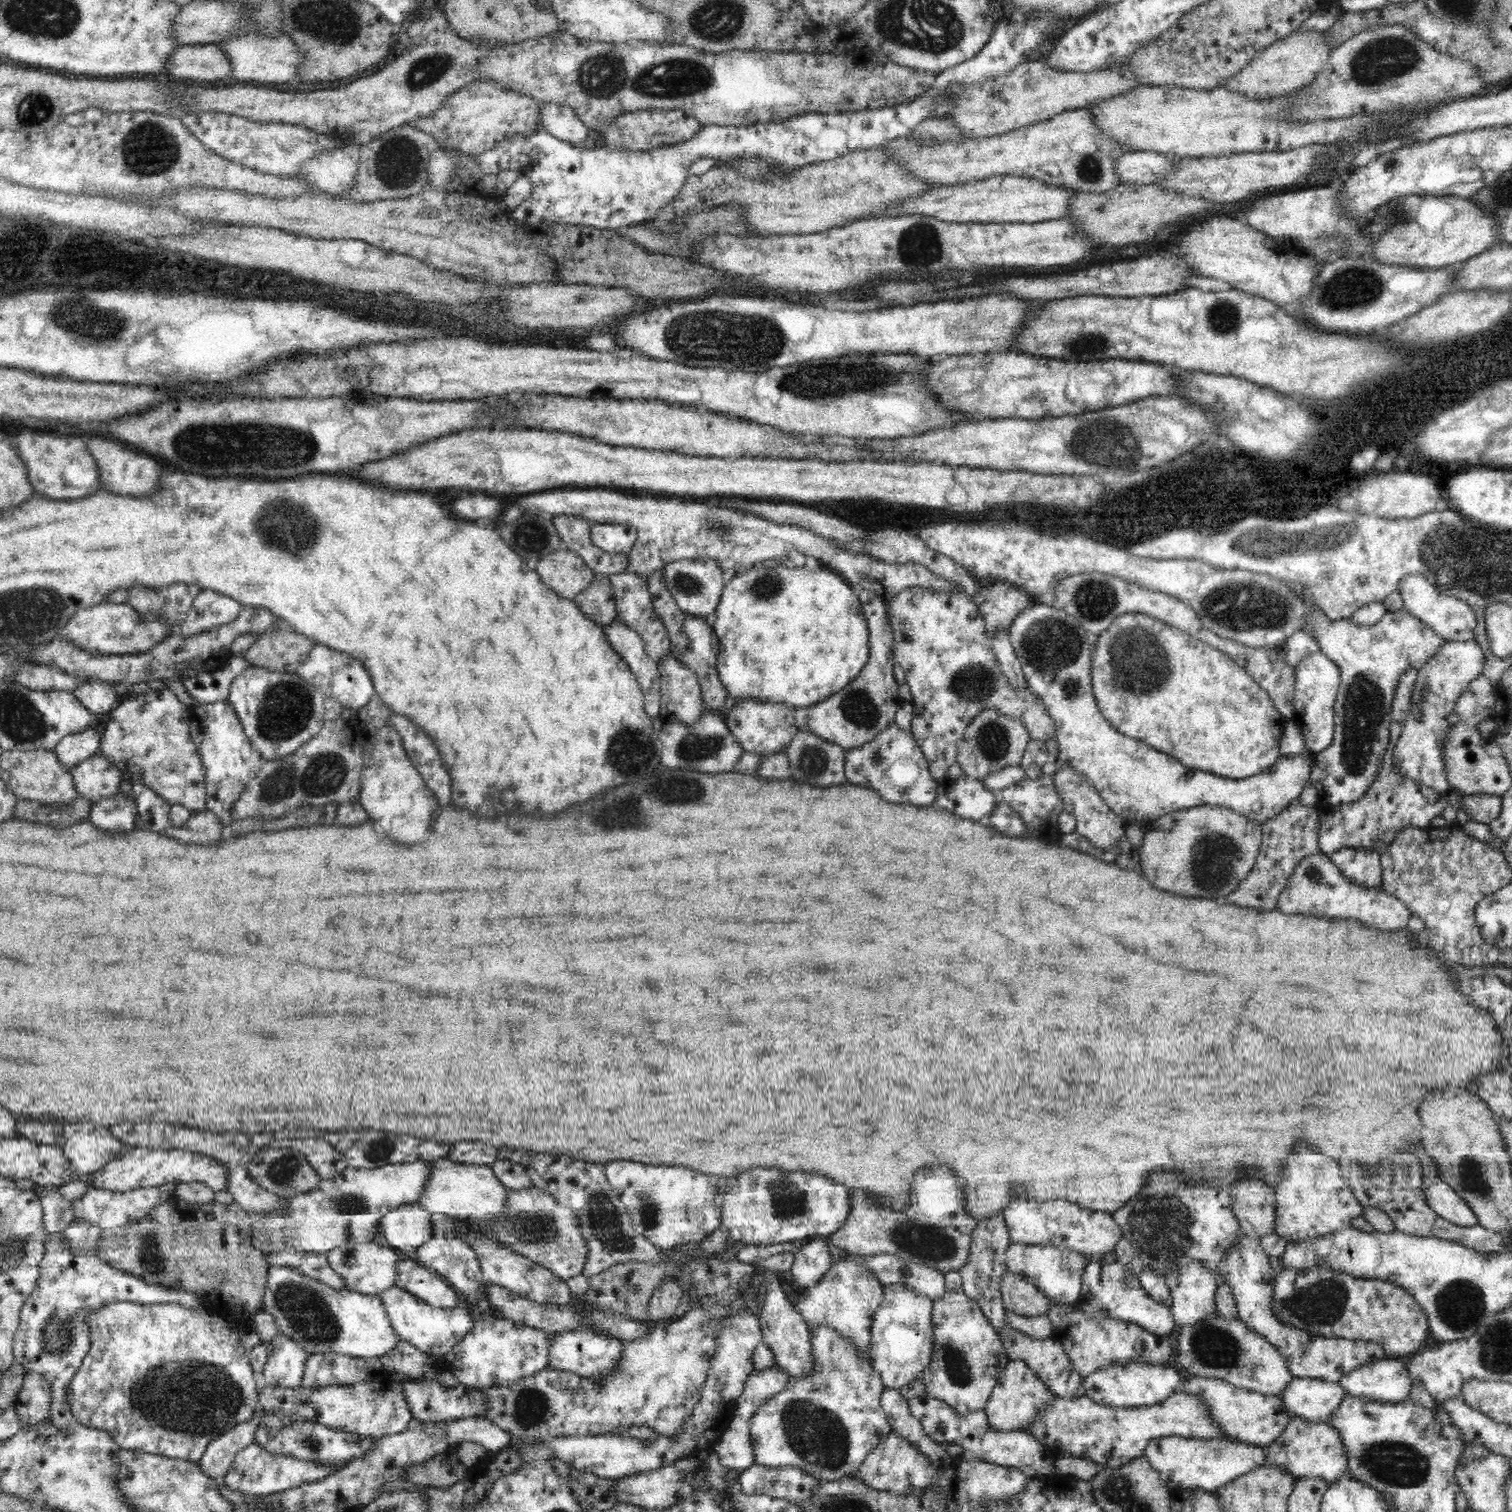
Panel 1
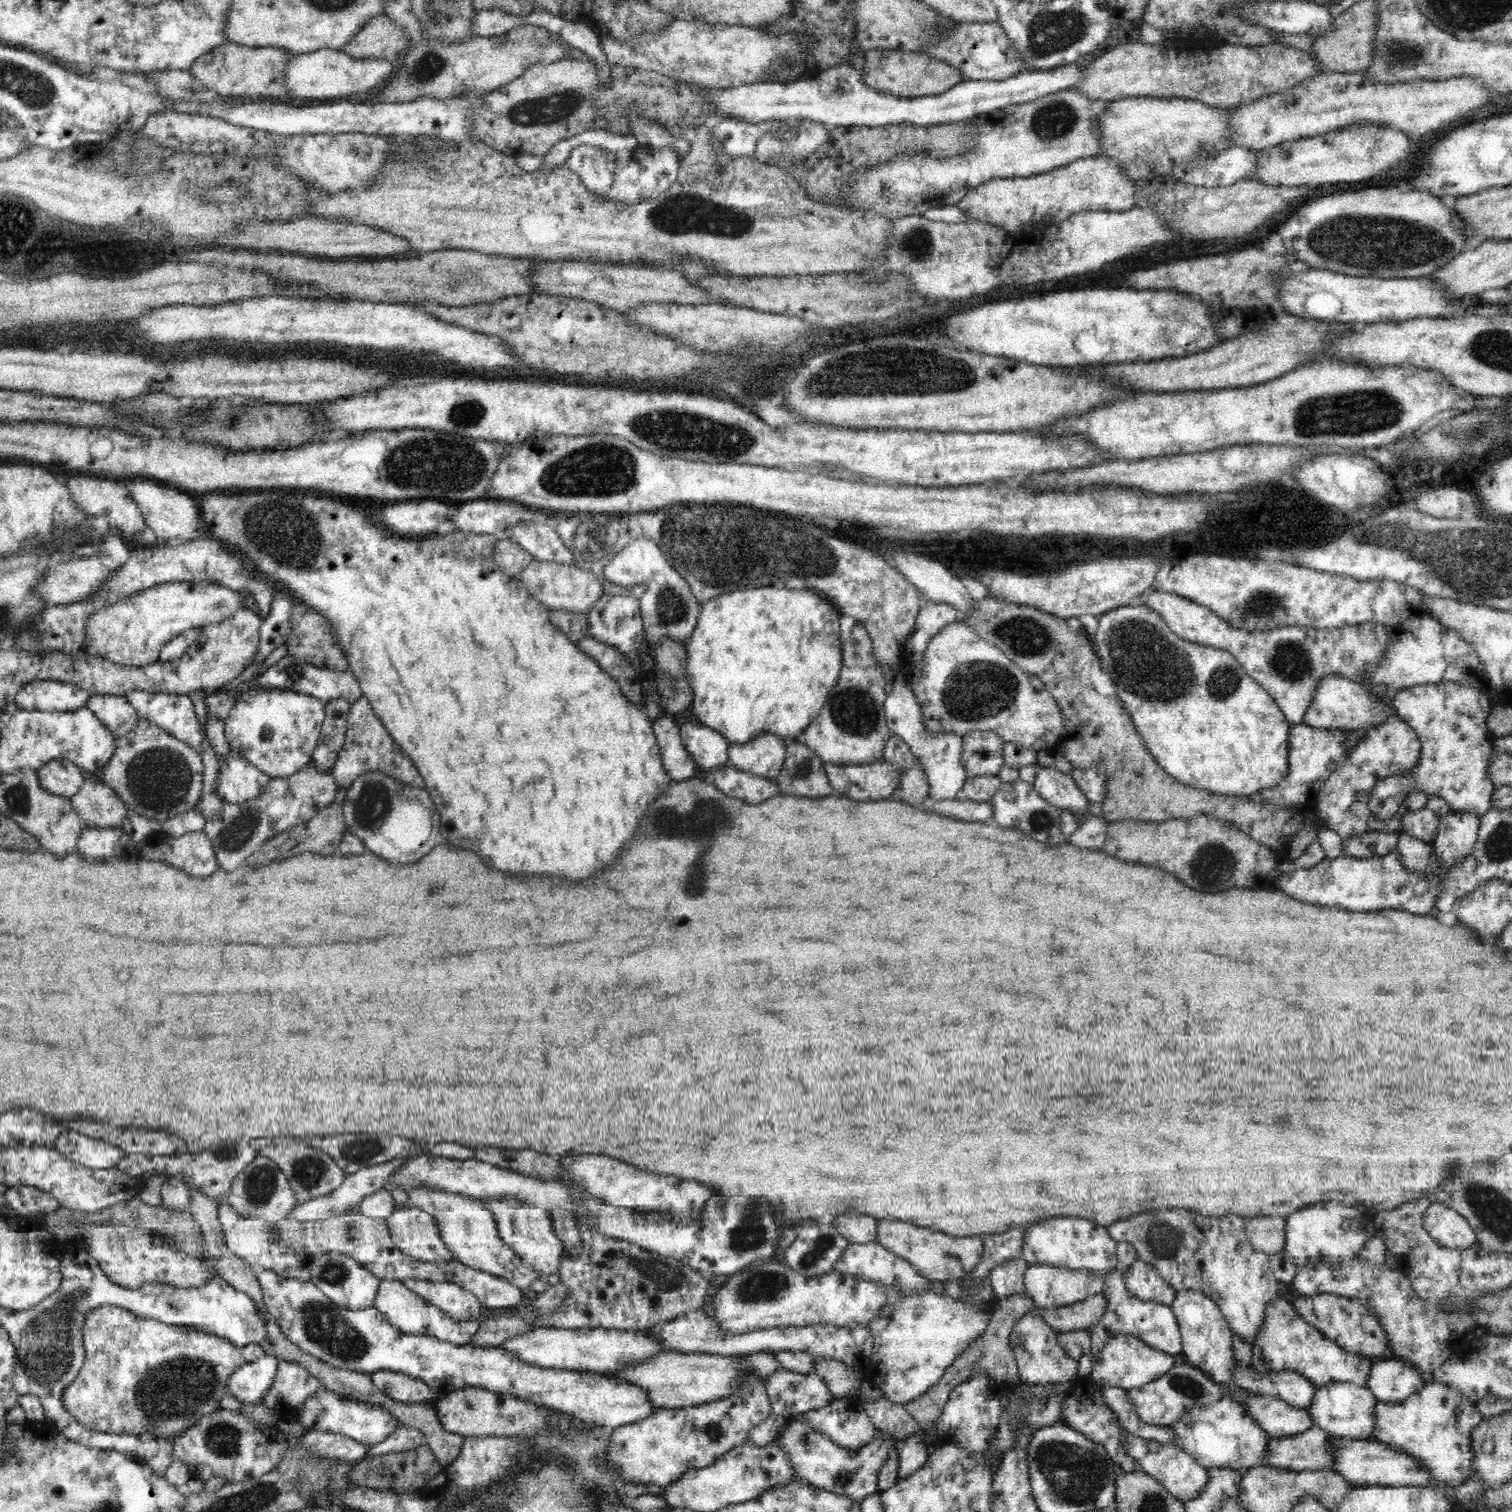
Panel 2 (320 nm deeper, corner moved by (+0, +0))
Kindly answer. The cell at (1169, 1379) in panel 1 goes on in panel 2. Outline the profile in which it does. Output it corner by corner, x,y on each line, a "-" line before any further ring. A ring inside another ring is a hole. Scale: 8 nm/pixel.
1176,1366
1154,1382
1128,1391
1142,1422
1156,1426
1174,1426
1189,1410
1215,1405
1223,1397
1222,1390
1197,1367

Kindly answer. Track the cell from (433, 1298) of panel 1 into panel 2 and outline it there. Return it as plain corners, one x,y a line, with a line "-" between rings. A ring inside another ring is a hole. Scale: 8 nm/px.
409,1278
403,1280
403,1283
426,1303
446,1312
448,1318
452,1318
453,1322
476,1320
480,1316
482,1304
476,1299
476,1296
448,1280
434,1282
433,1280

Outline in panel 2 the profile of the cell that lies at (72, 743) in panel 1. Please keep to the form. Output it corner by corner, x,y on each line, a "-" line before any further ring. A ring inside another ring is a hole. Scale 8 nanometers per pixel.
55,760
37,770
40,787
48,793
69,801
80,790
87,777
82,769
70,761

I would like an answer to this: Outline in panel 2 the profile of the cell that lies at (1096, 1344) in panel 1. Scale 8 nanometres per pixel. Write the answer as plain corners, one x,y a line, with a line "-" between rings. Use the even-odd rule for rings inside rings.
1117,1334
1112,1336
1103,1346
1101,1352
1096,1355
1091,1379
1098,1384
1108,1384
1131,1391
1132,1389
1142,1388
1149,1382
1154,1382
1157,1378
1172,1370
1174,1364
1176,1364
1174,1355
1153,1349
1139,1338

